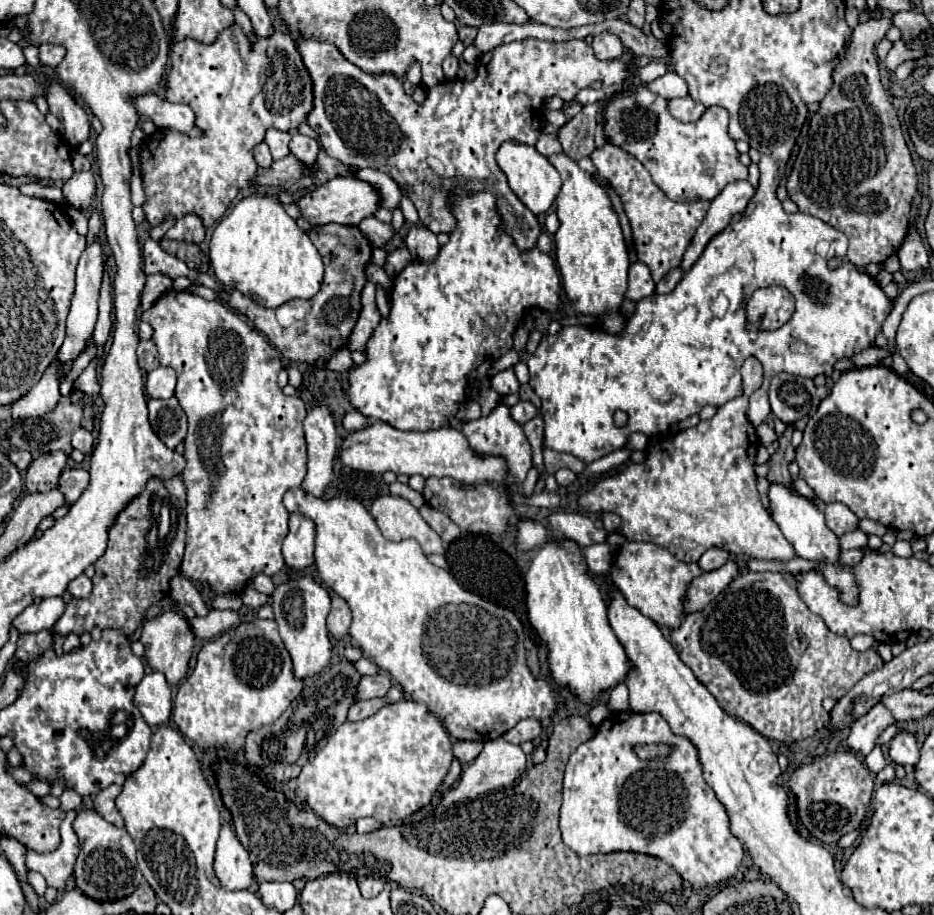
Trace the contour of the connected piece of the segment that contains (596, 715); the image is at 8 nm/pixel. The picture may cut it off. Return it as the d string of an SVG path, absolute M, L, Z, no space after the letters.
M598 703L598 705L594 705L594 707L590 709L588 717L590 717L590 723L592 723L594 727L598 727L610 713L612 713L612 709L608 707L608 703Z

